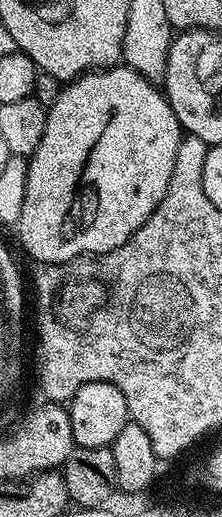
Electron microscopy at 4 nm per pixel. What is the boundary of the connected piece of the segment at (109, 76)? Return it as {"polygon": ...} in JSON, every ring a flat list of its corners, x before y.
{"polygon":[[126,66,104,68,85,72,82,76,76,76,74,80,64,83,59,89,57,102,53,102,47,109,45,134,41,134,41,146,37,146,35,153,29,157,25,206,21,206,21,218,17,225,20,246,33,259,39,260,40,265,64,264,78,256,100,256,102,252,117,250,117,246,124,244,155,213,161,198,165,198,165,190,169,188,169,178,177,162,177,146,182,142,184,135,182,126,177,122,177,114,173,114,166,95,137,70]]}

